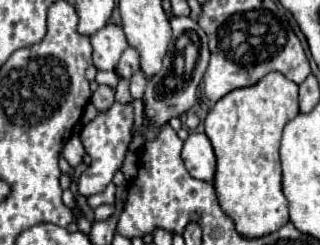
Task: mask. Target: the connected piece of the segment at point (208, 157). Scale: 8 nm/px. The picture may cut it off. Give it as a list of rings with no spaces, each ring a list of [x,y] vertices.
[[[190,133],[188,135],[188,139],[184,141],[182,159],[192,177],[204,179],[210,183],[214,181],[216,157],[214,157],[210,139],[206,137],[206,133]]]

